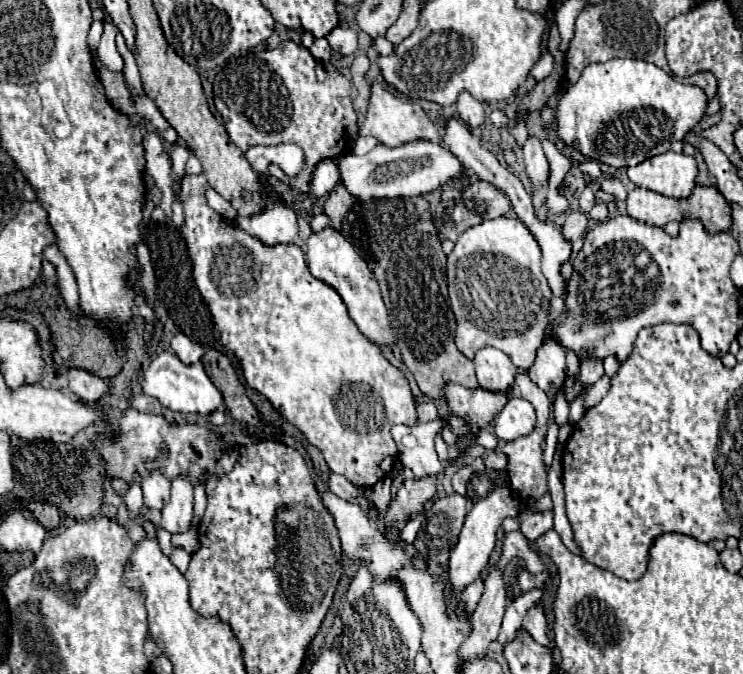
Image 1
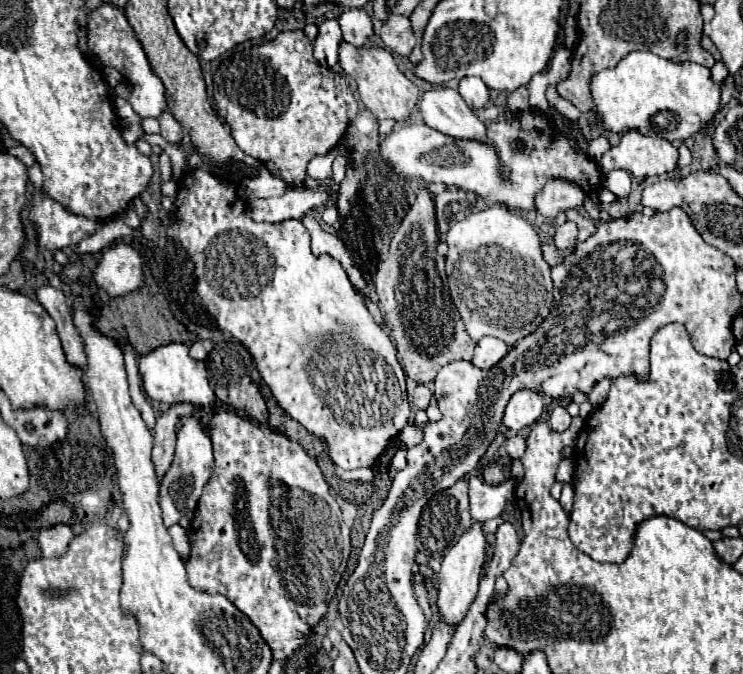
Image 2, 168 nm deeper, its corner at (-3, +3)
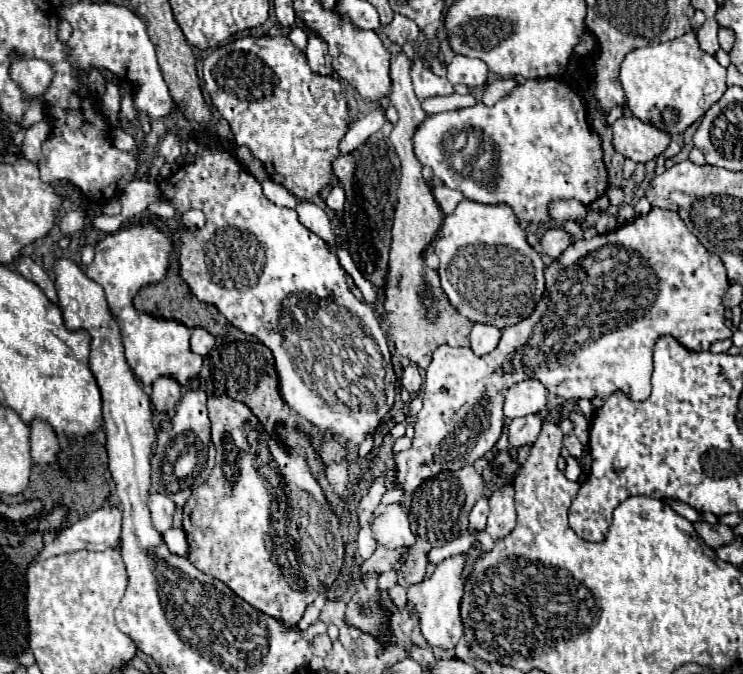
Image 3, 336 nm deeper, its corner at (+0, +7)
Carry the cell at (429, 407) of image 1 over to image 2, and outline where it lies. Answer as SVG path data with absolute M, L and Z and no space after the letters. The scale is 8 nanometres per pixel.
M417 385L417 389L413 391L413 405L417 409L425 411L429 407L429 403L431 403L431 397L433 397L433 393L431 393L431 389L427 385Z

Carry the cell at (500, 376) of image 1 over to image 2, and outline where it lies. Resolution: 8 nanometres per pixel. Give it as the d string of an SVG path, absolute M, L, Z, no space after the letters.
M483 337L477 347L475 347L475 355L473 355L473 365L487 371L491 367L495 367L505 355L509 353L509 347L503 345L503 341L499 341L497 337Z

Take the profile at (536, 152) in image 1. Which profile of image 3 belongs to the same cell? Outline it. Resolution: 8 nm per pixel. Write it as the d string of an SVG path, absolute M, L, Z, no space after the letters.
M556 201L556 205L552 205L550 209L552 221L556 223L564 223L564 221L574 221L578 225L586 225L586 207L580 205L580 201Z

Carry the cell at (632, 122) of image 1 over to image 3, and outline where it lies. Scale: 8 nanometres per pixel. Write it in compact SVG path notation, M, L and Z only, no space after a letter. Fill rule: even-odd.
M702 11L690 19L690 31L678 39L634 49L622 63L620 81L626 91L628 109L644 123L654 123L666 133L682 133L698 121L710 105L714 105L726 91L726 69L706 51L700 49L696 33L706 21ZM670 111L670 121L668 121Z

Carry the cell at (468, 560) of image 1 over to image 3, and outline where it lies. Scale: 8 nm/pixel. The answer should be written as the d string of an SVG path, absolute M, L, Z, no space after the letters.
M454 555L444 559L430 579L424 579L418 585L408 589L408 601L416 609L416 617L420 623L420 631L428 645L440 649L452 649L462 637L462 621L460 621L460 597L464 593L464 579L460 577L464 569L466 555Z

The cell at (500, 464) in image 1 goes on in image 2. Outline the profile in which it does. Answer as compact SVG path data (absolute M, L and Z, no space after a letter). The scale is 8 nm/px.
M521 435L509 437L507 443L505 443L505 451L507 451L507 455L509 455L513 461L519 459L519 457L525 453L525 439L523 439Z

